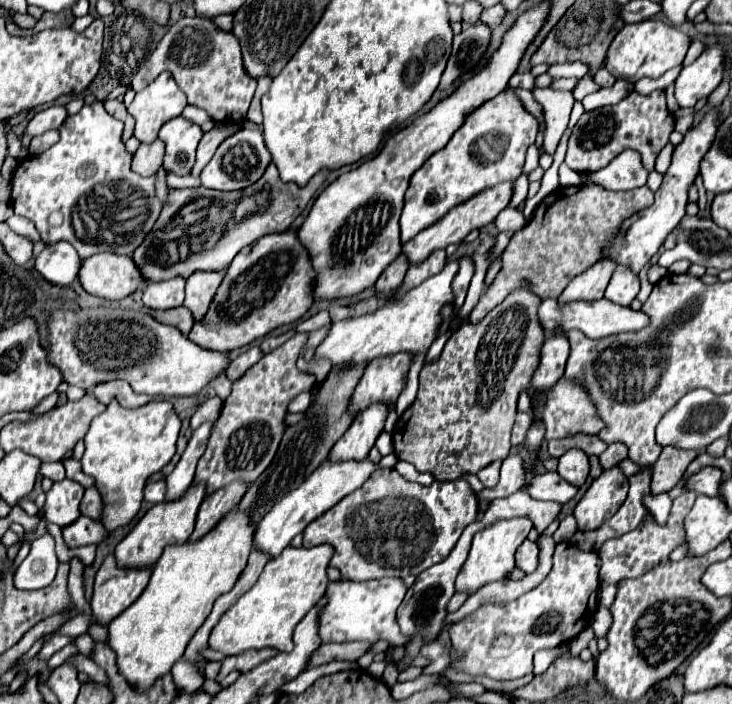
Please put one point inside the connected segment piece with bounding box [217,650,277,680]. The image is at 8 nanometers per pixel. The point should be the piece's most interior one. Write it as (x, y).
(251, 658)

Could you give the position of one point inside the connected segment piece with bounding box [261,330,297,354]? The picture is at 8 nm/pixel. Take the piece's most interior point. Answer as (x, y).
(268, 344)

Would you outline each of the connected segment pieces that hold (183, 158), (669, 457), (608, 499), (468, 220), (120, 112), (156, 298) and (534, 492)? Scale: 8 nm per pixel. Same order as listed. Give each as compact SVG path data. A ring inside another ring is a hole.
M183 116L165 122L165 126L159 132L159 138L167 146L163 166L167 170L173 170L175 174L189 174L195 162L195 150L201 136L201 126Z
M665 446L653 464L653 492L669 492L697 454L697 450L673 450L673 446Z
M609 468L595 478L573 512L579 530L589 532L603 526L603 522L619 510L621 502L625 502L627 490L627 476L619 468Z
M503 182L499 186L493 186L489 190L483 190L481 194L475 194L473 198L469 198L467 202L461 202L461 206L455 206L445 218L441 218L441 222L435 222L435 226L429 226L427 230L421 230L421 234L417 234L411 242L403 244L403 254L409 254L409 264L417 266L423 262L423 258L427 258L431 252L439 250L439 248L447 248L449 244L459 244L463 242L463 238L475 230L475 228L483 228L487 224L491 224L497 214L509 204L511 198L511 188L513 184Z
M107 100L105 102L105 110L115 116L117 120L121 120L125 124L125 130L123 130L123 140L129 140L133 136L133 116L127 114L127 108L123 102L119 100Z
M169 278L165 282L151 282L143 292L145 308L175 308L185 298L185 278Z
M545 472L545 474L537 474L531 480L529 486L529 494L537 500L553 500L553 502L569 502L575 494L577 494L577 486L565 482L559 472Z

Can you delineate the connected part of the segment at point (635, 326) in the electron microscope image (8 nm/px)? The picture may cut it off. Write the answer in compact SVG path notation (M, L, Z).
M547 298L539 306L539 318L547 332L551 332L555 328L561 328L563 332L579 328L589 338L605 338L605 336L621 334L621 332L637 332L649 324L649 316L645 312L617 306L615 302L609 302L607 298L601 298L597 302L569 302L563 308L557 304L557 300Z

